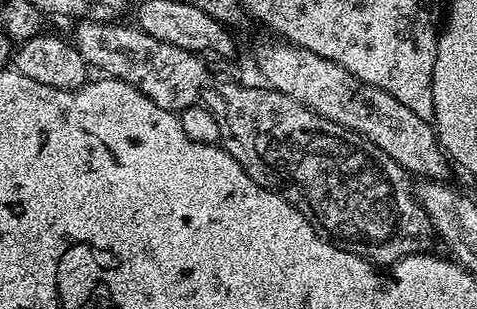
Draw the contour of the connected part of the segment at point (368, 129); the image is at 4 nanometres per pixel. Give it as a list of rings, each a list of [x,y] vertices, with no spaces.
[[[274,41],[278,42],[262,42],[254,50],[254,62],[262,73],[261,81],[271,90],[296,100],[321,118],[332,120],[364,136],[376,144],[376,148],[392,156],[392,160],[396,160],[396,164],[403,166],[411,176],[422,174],[418,176],[430,180],[446,180],[451,177],[447,151],[442,149],[438,132],[427,119],[416,116],[416,112],[400,104],[396,96],[375,86],[360,84],[357,76],[340,64],[308,48],[295,46],[292,42]]]

